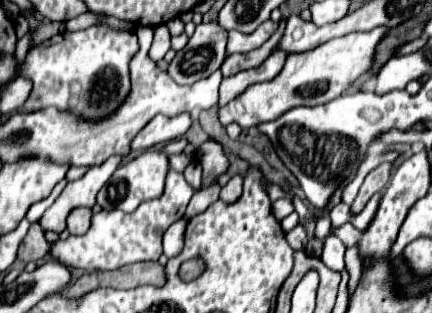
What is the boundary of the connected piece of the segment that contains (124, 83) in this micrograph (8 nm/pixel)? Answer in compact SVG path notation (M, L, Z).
M90 27L74 33L64 31L30 51L20 75L32 79L32 91L38 91L38 109L54 105L88 119L98 119L112 113L130 91L128 63L138 49L140 45L132 31L120 33L108 27Z

